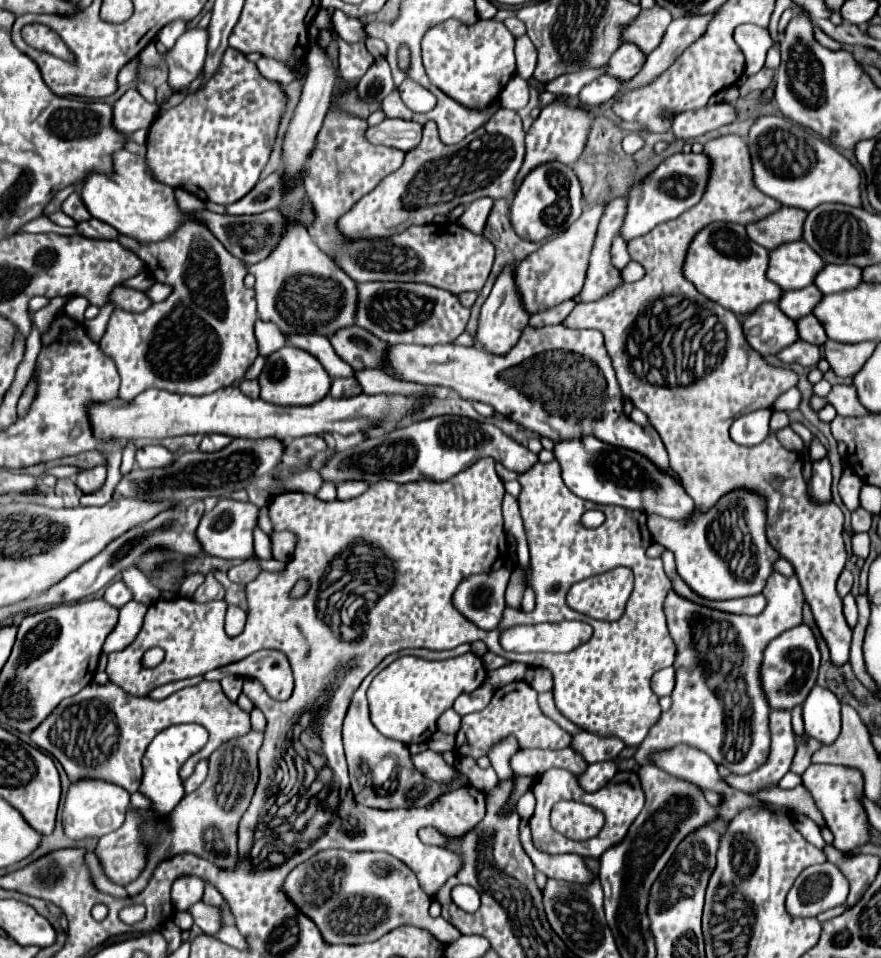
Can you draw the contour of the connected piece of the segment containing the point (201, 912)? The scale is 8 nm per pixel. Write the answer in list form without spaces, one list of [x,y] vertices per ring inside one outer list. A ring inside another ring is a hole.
[[[204,902],[192,904],[190,914],[192,914],[192,918],[194,918],[194,924],[196,924],[202,932],[206,932],[206,934],[214,934],[214,932],[218,932],[220,926],[222,926],[222,918],[220,918],[222,914],[220,914],[220,910],[214,908],[214,906],[208,906],[208,904],[204,904]]]

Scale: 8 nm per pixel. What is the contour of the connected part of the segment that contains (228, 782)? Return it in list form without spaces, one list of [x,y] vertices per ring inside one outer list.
[[[250,730],[246,736],[238,740],[230,740],[230,744],[222,744],[216,748],[208,762],[210,770],[202,786],[198,786],[192,794],[186,794],[178,808],[170,812],[170,828],[158,830],[150,828],[146,832],[146,844],[150,844],[150,862],[162,860],[162,856],[174,856],[180,852],[192,852],[210,862],[230,870],[238,860],[238,820],[246,812],[250,798],[254,794],[258,782],[258,750],[262,744],[260,732]]]

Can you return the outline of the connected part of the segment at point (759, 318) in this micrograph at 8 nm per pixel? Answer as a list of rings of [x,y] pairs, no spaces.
[[[766,302],[756,312],[742,318],[742,328],[748,344],[762,356],[776,354],[798,340],[794,320],[790,320],[774,302]]]

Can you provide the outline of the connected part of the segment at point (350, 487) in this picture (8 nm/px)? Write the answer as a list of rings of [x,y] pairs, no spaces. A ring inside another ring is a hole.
[[[342,482],[338,484],[336,488],[336,498],[338,500],[346,500],[346,498],[354,498],[354,496],[360,496],[362,492],[368,490],[368,482]]]

